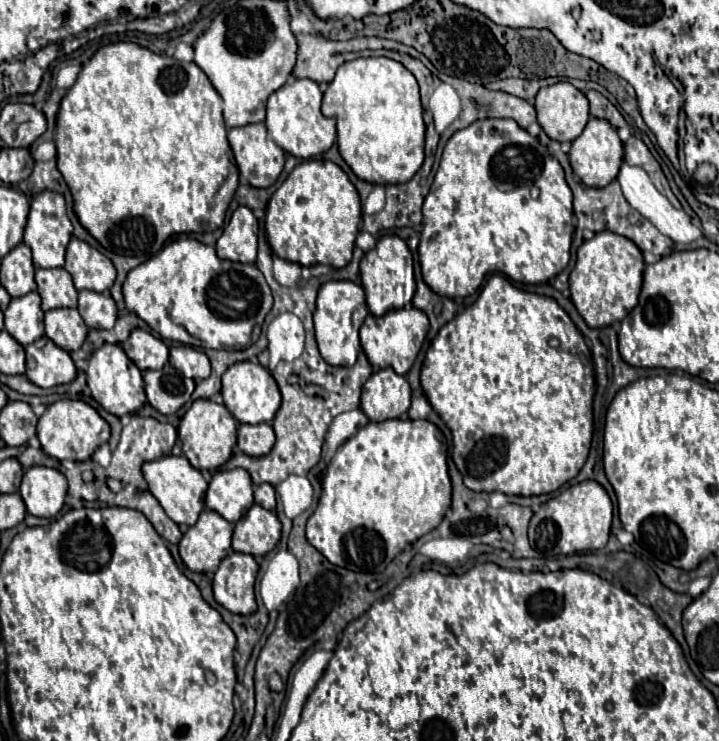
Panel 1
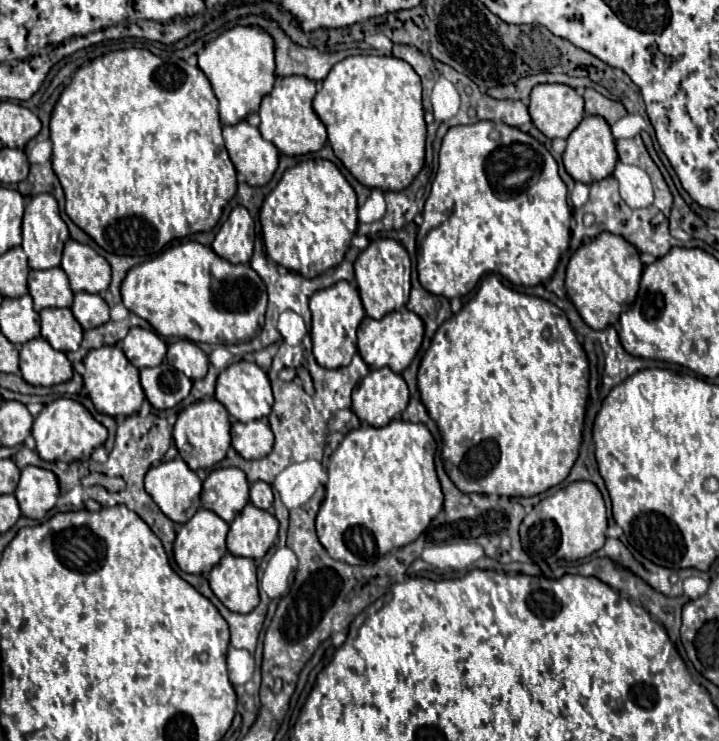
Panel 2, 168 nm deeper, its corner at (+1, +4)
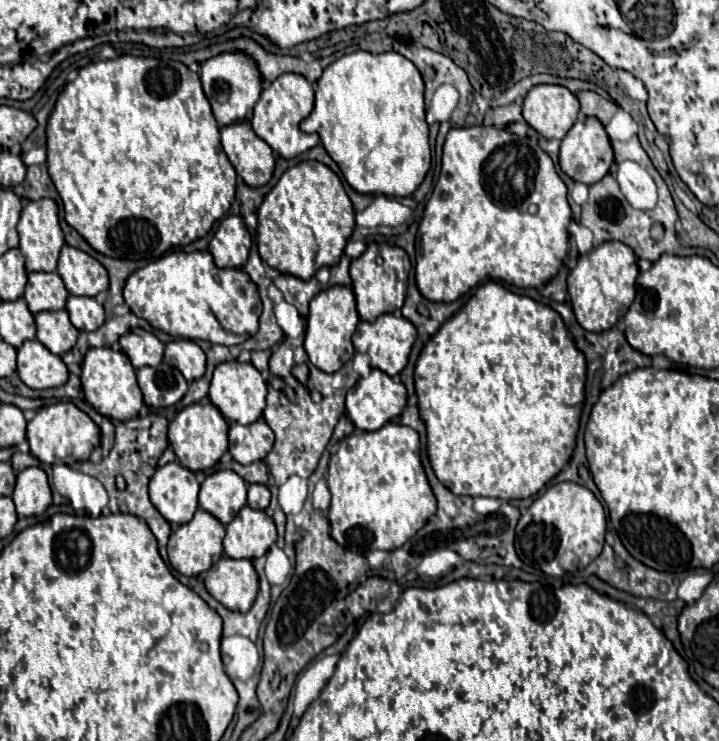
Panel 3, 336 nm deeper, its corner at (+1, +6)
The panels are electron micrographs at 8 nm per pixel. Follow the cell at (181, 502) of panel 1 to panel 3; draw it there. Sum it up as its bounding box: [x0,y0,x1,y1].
[150,462,200,524]

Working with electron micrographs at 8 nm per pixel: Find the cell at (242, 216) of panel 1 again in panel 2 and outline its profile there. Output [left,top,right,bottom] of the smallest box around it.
[212,206,254,264]

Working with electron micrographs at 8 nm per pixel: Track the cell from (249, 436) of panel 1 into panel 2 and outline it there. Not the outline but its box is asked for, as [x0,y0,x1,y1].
[230,420,274,460]

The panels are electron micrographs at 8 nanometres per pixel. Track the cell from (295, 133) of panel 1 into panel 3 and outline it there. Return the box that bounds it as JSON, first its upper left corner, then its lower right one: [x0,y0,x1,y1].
[252,74,320,158]

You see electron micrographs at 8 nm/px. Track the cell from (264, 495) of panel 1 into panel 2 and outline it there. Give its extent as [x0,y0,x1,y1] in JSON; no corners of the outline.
[250,482,272,510]

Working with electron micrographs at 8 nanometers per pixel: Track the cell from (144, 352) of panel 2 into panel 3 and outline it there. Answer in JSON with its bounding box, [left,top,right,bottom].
[120,328,164,368]

